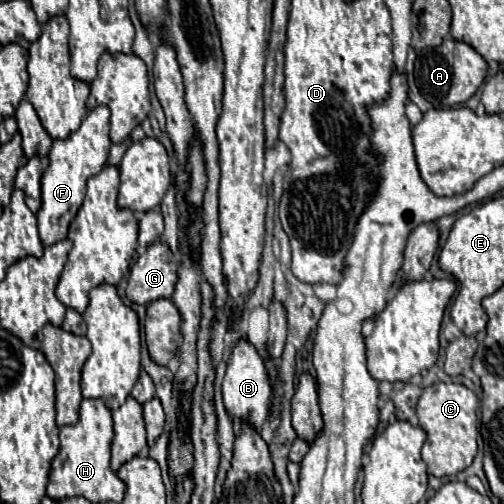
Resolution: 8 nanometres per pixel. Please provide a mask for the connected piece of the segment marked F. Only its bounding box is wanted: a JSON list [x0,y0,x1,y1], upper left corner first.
[37,107,109,247]

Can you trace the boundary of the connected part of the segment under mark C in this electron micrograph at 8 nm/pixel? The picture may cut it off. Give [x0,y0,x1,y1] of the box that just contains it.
[417,383,477,475]

